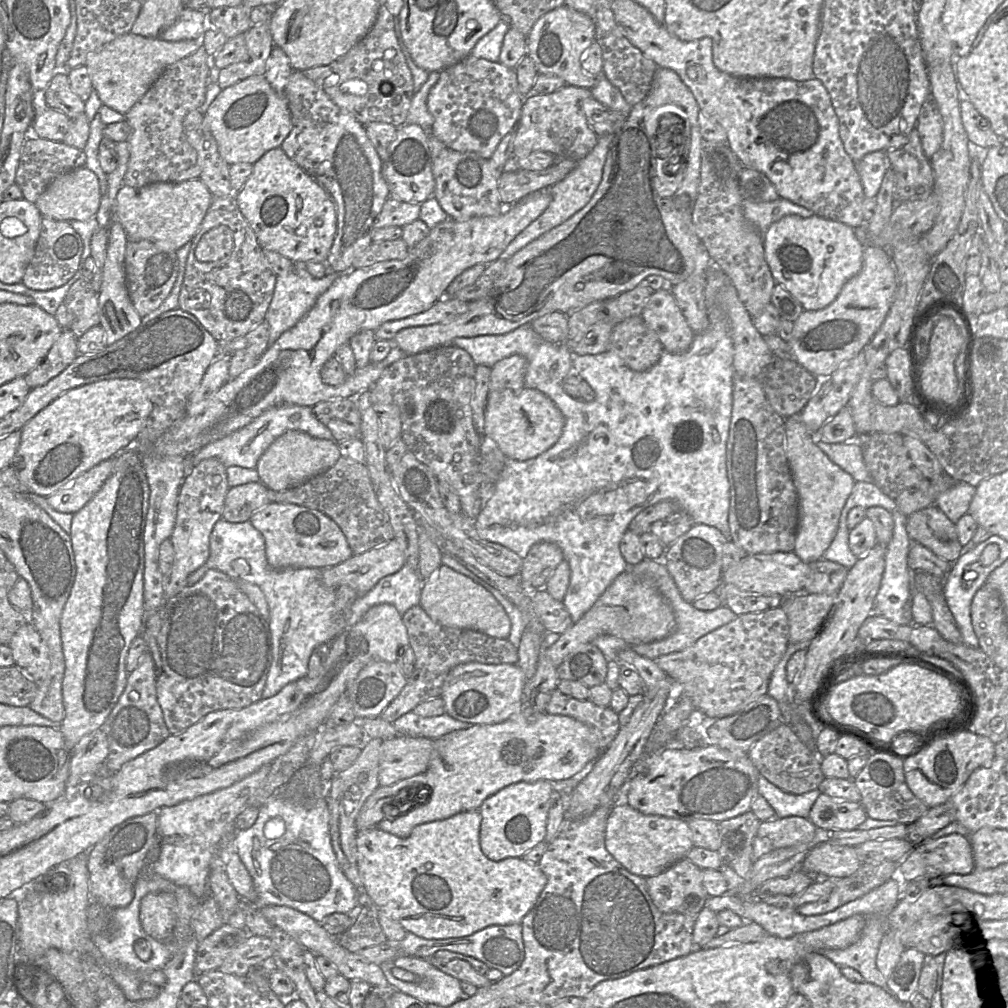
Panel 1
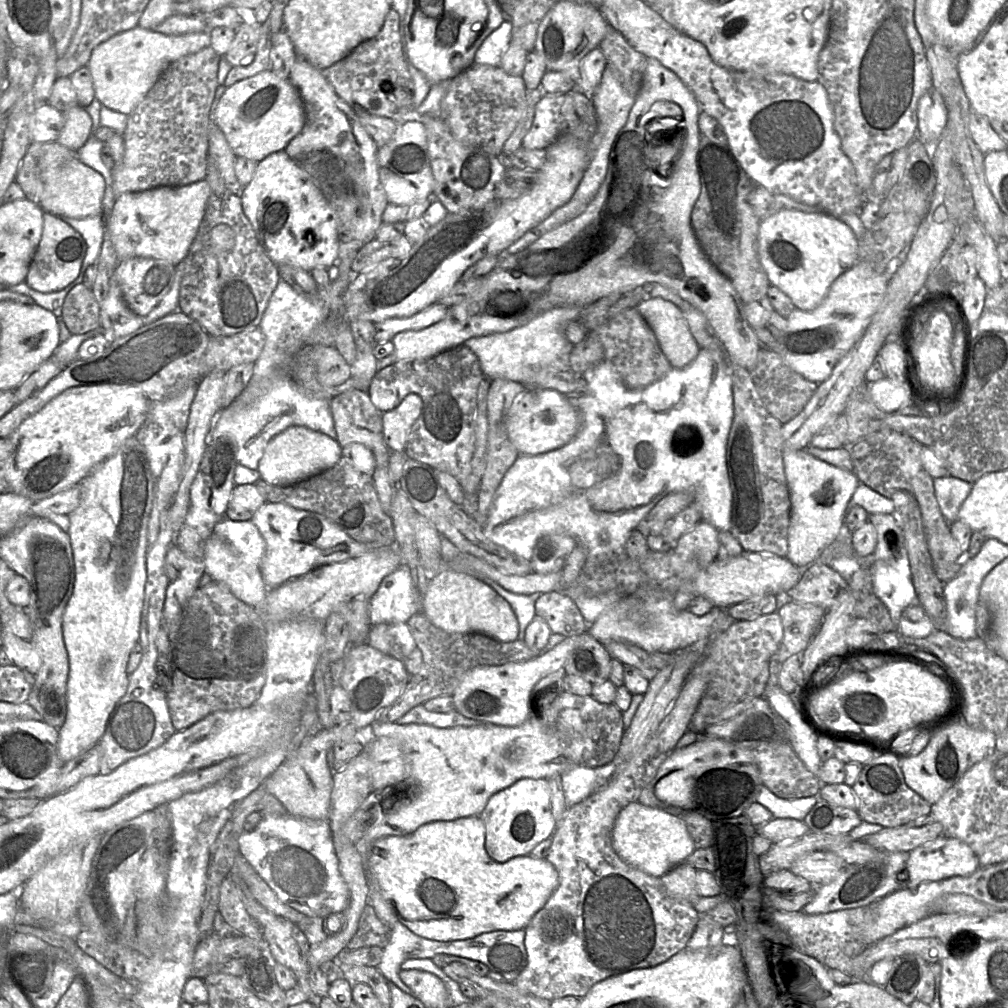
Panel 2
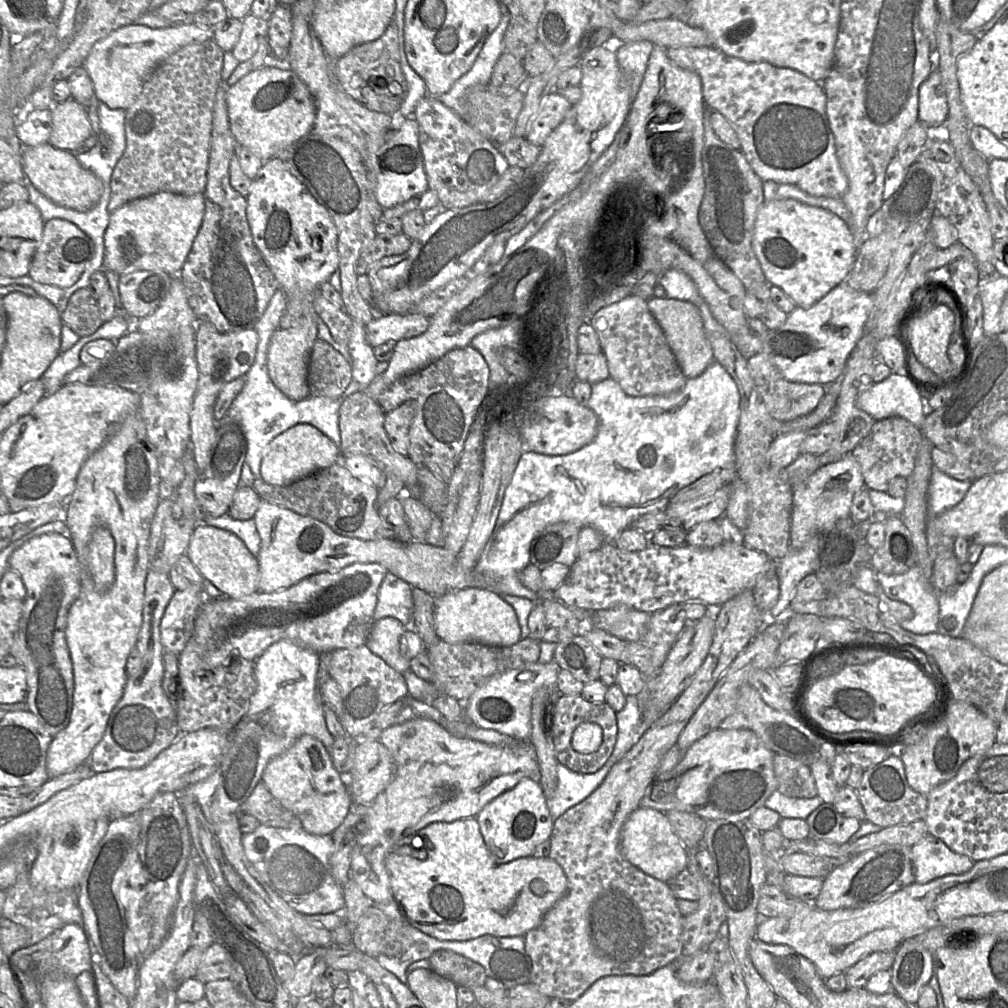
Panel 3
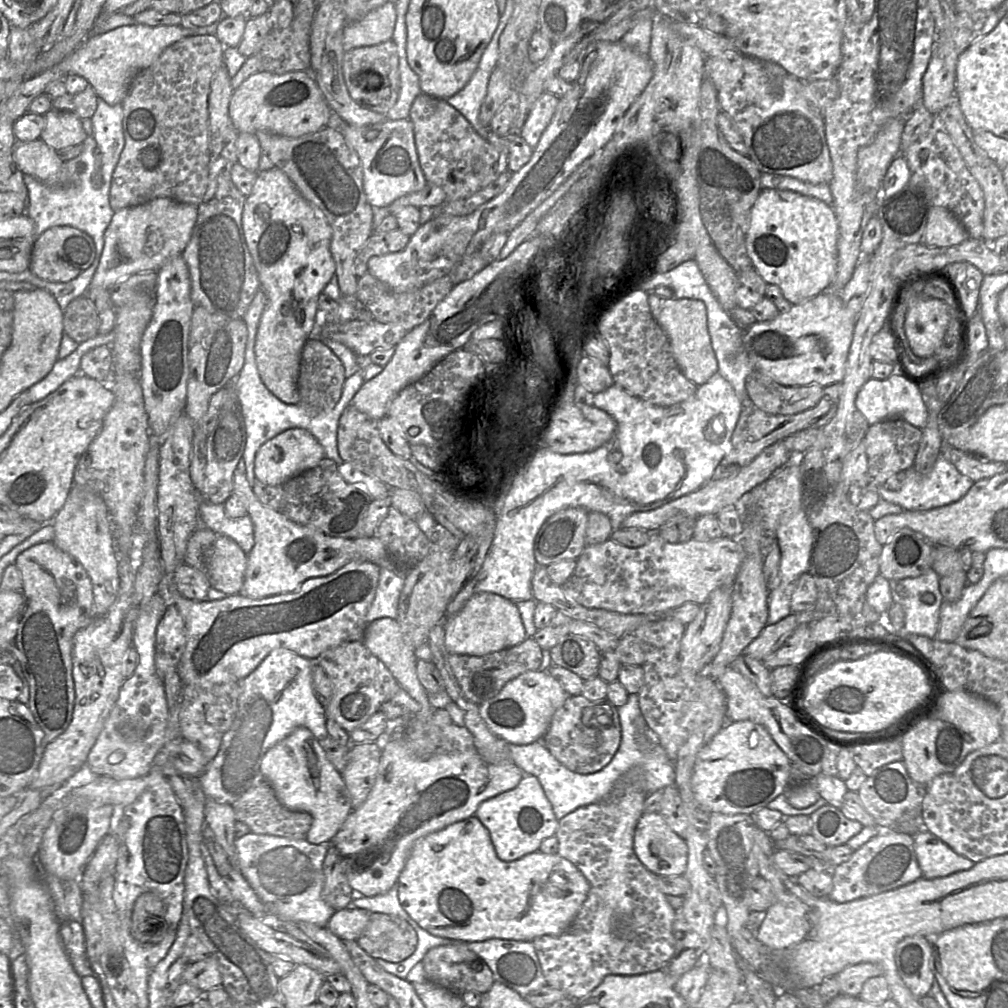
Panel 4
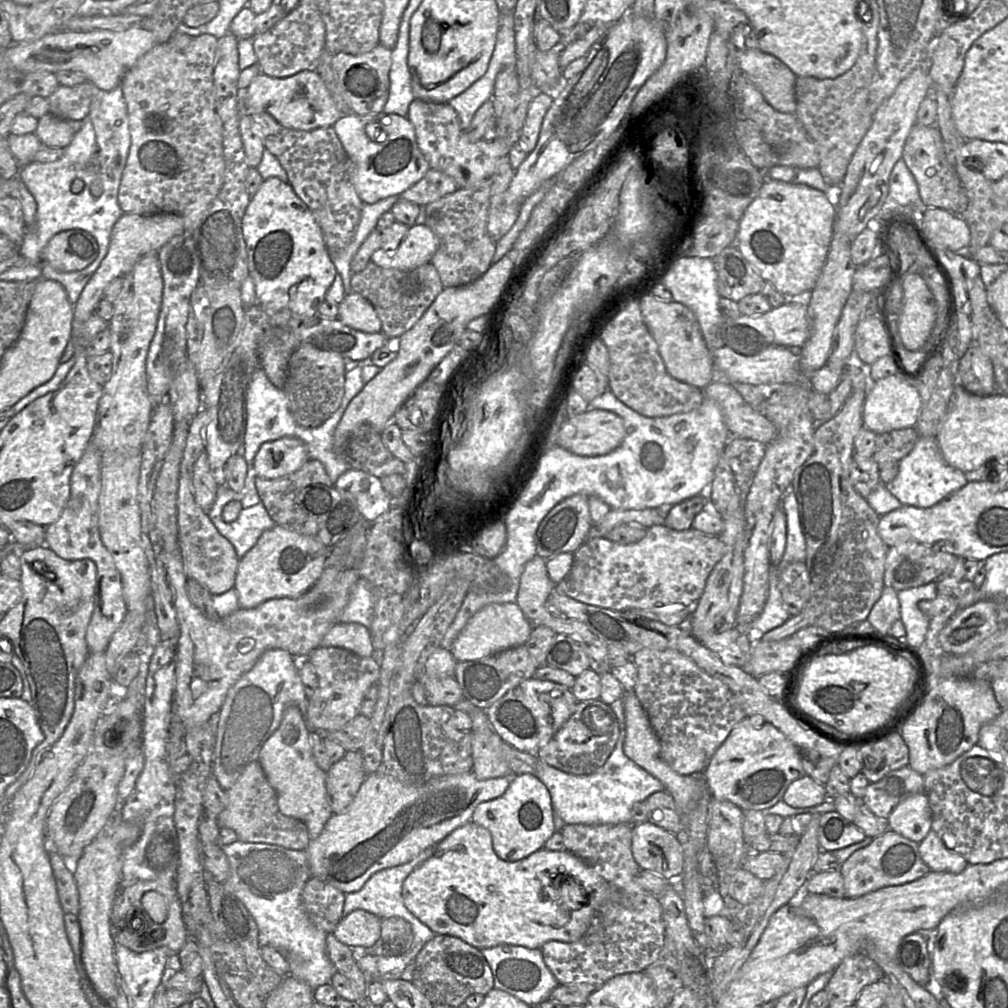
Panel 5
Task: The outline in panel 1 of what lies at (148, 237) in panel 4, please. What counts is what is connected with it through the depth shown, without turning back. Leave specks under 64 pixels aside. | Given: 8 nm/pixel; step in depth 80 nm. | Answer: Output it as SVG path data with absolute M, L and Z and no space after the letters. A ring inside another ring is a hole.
M199 178L184 182L157 182L140 188L123 185L116 196L115 220L122 224L128 241L150 240L177 252L186 243L192 241L212 200L213 195Z

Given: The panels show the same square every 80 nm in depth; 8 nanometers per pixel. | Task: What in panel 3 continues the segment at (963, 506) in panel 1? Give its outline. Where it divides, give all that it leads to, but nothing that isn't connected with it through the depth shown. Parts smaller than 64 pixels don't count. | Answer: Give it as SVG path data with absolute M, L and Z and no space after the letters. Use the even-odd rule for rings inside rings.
M933 465L927 490L927 506L930 516L937 516L960 503L972 485L950 477Z

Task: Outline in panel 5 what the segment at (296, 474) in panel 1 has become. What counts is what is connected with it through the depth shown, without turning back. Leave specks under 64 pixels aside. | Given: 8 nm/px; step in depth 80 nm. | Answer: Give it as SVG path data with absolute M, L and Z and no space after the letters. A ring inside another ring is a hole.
M295 436L265 442L254 458L258 477L278 479L299 470L309 460L308 448Z

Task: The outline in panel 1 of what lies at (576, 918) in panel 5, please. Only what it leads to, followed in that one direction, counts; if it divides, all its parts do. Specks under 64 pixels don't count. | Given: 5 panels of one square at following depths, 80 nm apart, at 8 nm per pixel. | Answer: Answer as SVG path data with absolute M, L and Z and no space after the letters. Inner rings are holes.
M478 810L459 812L449 818L417 825L406 838L400 838L377 827L357 832L357 865L363 883L363 893L379 910L397 921L406 931L426 939L459 938L469 936L487 926L521 924L525 915L533 908L547 883L547 877L537 864L525 861L522 857L510 857L500 861L488 859L479 844L481 816Z

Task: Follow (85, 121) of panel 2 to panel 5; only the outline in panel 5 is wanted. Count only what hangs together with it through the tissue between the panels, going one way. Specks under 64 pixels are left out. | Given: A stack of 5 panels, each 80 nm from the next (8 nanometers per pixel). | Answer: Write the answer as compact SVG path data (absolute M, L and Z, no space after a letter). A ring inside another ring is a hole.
M48 112L39 119L35 134L43 145L50 148L65 148L70 144L75 133L69 120Z

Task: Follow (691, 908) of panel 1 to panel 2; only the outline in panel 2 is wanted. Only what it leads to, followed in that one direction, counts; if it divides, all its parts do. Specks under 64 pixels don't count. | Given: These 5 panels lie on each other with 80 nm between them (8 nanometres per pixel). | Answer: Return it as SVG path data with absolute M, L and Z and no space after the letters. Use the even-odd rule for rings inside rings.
M684 862L665 873L660 877L660 880L669 897L685 900L693 905L694 901L700 898L696 892L696 873L697 870L695 868L688 862Z

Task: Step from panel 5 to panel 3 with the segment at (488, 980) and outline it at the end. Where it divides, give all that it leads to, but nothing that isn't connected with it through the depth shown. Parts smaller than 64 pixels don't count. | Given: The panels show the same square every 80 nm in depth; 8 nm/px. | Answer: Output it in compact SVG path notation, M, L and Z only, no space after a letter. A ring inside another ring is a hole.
M437 950L428 959L430 961L431 970L441 976L449 978L456 985L463 985L468 987L484 986L488 978L483 965L451 950Z

